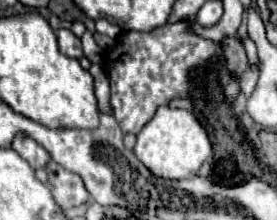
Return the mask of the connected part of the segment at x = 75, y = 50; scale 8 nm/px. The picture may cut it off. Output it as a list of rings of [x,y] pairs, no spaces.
[[[60,29],[58,31],[58,45],[60,51],[72,59],[82,59],[82,47],[80,47],[80,39],[70,31],[70,29]]]

